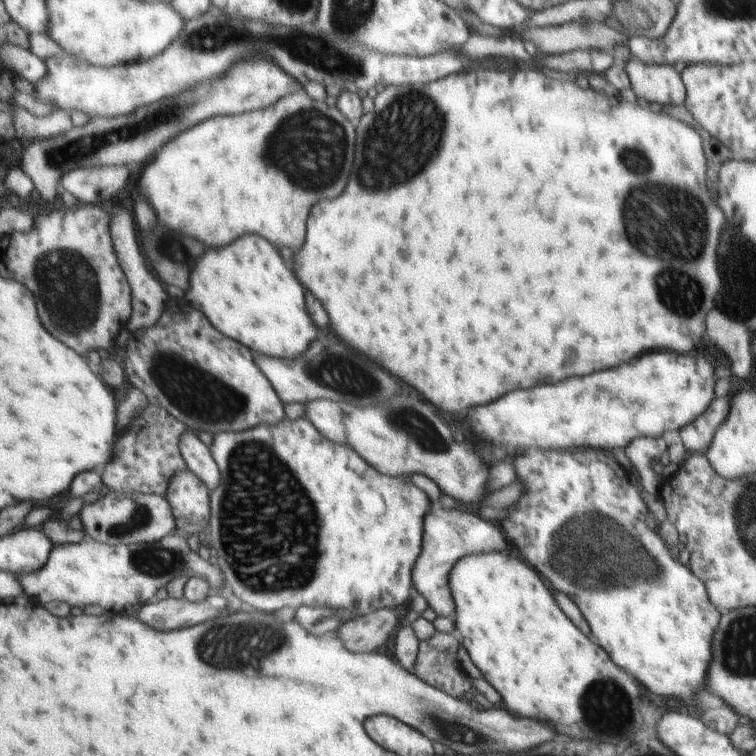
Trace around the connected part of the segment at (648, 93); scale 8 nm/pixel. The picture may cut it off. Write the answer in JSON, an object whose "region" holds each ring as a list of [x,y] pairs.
{"region":[[[630,57],[624,64],[630,88],[636,98],[663,107],[683,106],[686,100],[684,83],[673,67],[667,65],[644,65]]]}

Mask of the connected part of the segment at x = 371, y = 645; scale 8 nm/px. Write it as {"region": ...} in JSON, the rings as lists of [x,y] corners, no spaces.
{"region":[[[377,609],[361,616],[356,615],[355,618],[343,623],[337,636],[343,640],[345,648],[350,653],[375,651],[384,646],[390,635],[394,635],[392,630],[405,611],[406,609]]]}

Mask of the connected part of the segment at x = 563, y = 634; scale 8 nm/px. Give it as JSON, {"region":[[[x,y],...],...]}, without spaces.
{"region":[[[503,552],[473,553],[472,555],[460,558],[452,566],[452,570],[448,572],[448,589],[454,604],[451,618],[454,620],[454,632],[458,637],[456,643],[466,650],[473,666],[482,674],[483,679],[489,682],[489,684],[493,684],[493,688],[503,698],[505,708],[509,708],[511,712],[517,712],[517,714],[523,714],[523,716],[529,716],[529,718],[549,720],[549,722],[555,724],[555,728],[561,728],[561,734],[567,734],[567,736],[579,736],[579,738],[585,738],[585,740],[593,740],[595,738],[597,741],[615,741],[617,734],[623,734],[616,733],[615,728],[621,728],[623,724],[627,724],[629,708],[631,708],[629,704],[633,702],[635,705],[635,702],[637,702],[635,680],[633,680],[631,675],[627,676],[616,664],[613,664],[607,658],[607,654],[597,644],[587,640],[573,626],[572,621],[568,619],[568,616],[565,616],[564,611],[557,604],[550,586],[546,582],[543,584],[543,582],[545,582],[543,578],[529,565],[525,564],[523,560],[517,560],[515,556],[503,554]]]}

